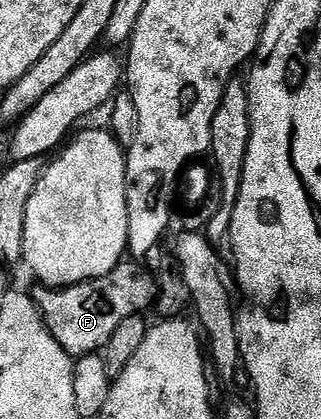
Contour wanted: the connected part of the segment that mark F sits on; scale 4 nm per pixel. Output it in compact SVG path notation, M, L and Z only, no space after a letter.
M120 262L109 274L84 284L74 284L69 288L36 287L33 295L35 305L47 328L64 350L72 356L93 356L102 353L109 338L125 322L125 318L146 313L159 296L160 281L143 269L139 262Z

